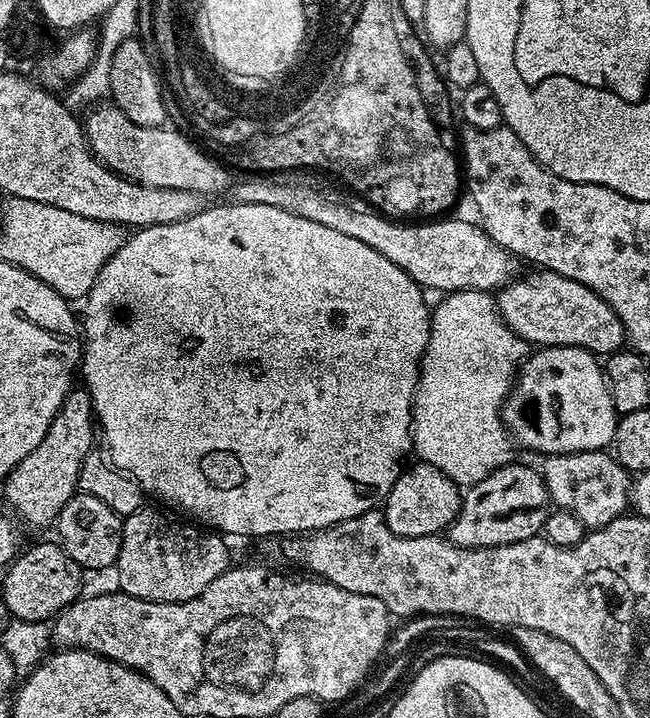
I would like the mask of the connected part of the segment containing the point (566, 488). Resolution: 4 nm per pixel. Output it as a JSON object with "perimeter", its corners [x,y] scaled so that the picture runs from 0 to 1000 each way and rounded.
{"perimeter":[[[940,628],[838,634],[835,641],[834,662],[845,698],[857,709],[883,716],[900,737],[932,733],[968,712],[974,664]]]}

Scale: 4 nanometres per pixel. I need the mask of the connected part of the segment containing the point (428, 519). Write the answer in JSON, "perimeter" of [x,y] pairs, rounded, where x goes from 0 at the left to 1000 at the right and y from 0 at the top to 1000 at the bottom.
{"perimeter":[[[651,643],[635,648],[635,652],[628,649],[617,656],[606,677],[597,684],[588,703],[591,724],[600,738],[614,747],[669,747],[694,733],[708,713],[711,680],[668,649]]]}

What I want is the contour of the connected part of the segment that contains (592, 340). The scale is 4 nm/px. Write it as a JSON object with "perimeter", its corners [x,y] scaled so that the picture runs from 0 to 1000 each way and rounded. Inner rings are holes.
{"perimeter":[[[818,376],[814,384],[803,384],[768,403],[762,421],[775,453],[814,482],[883,482],[914,490],[923,499],[962,483],[960,455],[951,437],[914,404],[895,398],[895,393],[865,387],[865,382],[835,376]]]}

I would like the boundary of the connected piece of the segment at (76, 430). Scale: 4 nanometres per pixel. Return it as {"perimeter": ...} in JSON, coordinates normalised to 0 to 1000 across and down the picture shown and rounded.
{"perimeter":[[[134,543],[106,546],[83,588],[77,588],[71,610],[65,610],[65,616],[58,616],[58,621],[46,627],[46,632],[40,632],[40,638],[34,638],[34,643],[28,643],[28,649],[22,649],[22,655],[3,670],[6,691],[14,702],[11,706],[32,726],[37,723],[49,735],[68,735],[72,730],[74,734],[85,731],[91,724],[92,712],[98,709],[102,699],[108,699],[108,694],[118,689],[123,650],[143,628],[142,596],[145,602],[138,549]]]}

